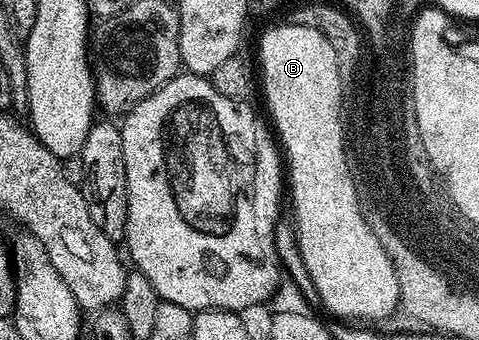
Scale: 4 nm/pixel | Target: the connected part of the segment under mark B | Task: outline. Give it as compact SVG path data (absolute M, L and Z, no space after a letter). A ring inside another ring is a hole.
M278 25L275 29L270 29L262 37L262 65L260 61L260 85L266 89L266 105L270 108L270 113L274 116L273 128L278 128L277 136L280 138L281 148L284 150L285 160L288 162L288 185L310 185L310 203L292 203L292 220L298 230L298 246L300 255L308 267L310 285L318 292L318 297L335 313L338 317L349 317L354 321L358 319L380 319L382 313L387 313L390 305L394 305L396 290L394 289L394 276L397 274L390 271L390 265L386 265L386 257L382 257L382 249L378 249L378 241L366 233L366 225L362 225L362 217L358 217L358 209L354 209L354 193L350 193L350 177L346 177L346 169L342 169L342 145L338 138L338 64L336 63L336 51L332 51L332 43L320 35L312 27L295 25Z

